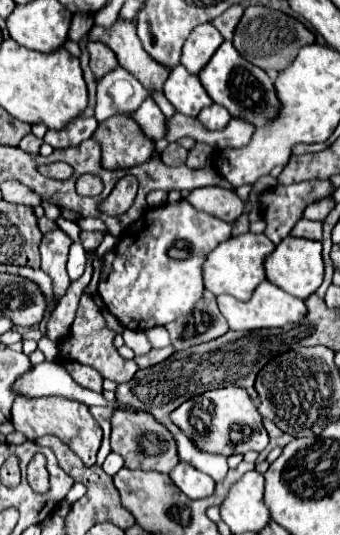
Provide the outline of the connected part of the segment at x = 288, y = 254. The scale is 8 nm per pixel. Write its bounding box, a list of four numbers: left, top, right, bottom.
[264,236,324,300]

